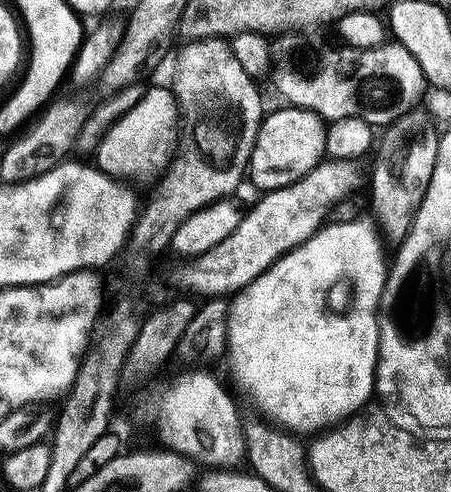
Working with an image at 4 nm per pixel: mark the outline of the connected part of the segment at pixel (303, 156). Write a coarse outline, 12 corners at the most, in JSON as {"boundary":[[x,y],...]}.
{"boundary":[[270,110],[249,181],[289,187],[321,164],[327,125],[313,110]]}

